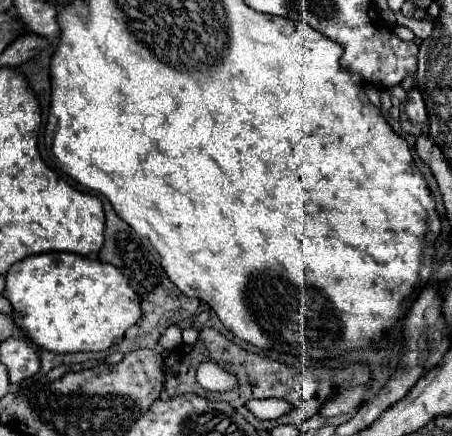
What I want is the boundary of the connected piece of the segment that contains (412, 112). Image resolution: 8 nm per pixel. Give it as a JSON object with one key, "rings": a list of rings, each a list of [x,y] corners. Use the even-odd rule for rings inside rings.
{"rings":[[[416,88],[406,92],[404,108],[406,108],[406,114],[412,122],[426,122],[426,118],[428,118],[426,116],[426,106],[424,106],[424,100],[422,100],[422,96]]]}

